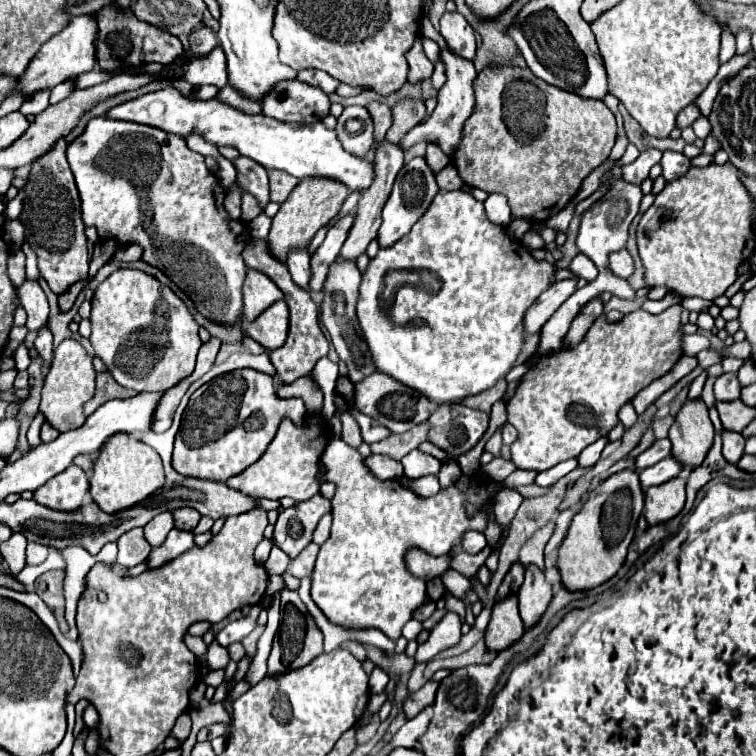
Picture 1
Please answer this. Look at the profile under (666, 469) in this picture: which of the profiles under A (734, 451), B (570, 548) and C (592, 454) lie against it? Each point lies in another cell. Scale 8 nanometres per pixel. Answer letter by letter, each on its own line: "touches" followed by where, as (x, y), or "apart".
A: apart
B: touches (639, 481)
C: apart

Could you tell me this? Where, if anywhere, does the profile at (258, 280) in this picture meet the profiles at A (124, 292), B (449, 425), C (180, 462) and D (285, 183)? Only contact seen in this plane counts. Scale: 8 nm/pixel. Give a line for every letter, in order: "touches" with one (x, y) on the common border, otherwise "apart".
A: apart
B: apart
C: apart
D: apart

